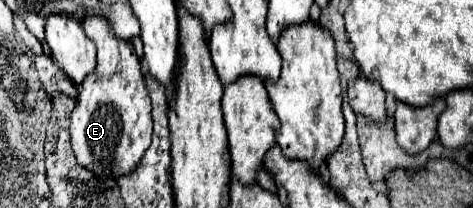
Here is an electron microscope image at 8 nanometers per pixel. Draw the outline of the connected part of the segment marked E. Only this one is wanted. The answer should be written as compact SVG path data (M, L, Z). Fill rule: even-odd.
M85 17L83 29L97 47L97 67L83 81L71 113L71 147L77 163L93 175L123 177L135 171L151 145L151 101L131 43L113 37L109 21L103 17Z

